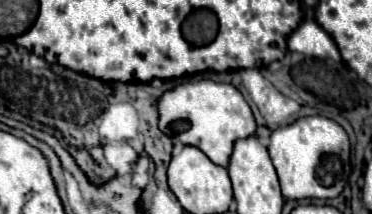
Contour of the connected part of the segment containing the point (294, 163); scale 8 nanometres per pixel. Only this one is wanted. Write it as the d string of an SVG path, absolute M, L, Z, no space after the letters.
M305 116L271 134L269 156L277 170L285 198L335 198L347 184L345 162L351 156L347 132L325 116Z

